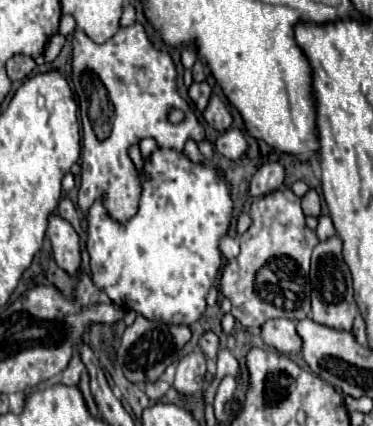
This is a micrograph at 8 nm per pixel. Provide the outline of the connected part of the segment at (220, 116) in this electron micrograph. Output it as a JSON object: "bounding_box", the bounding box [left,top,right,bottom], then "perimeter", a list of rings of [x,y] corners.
{"bounding_box":[204,95,232,131],"perimeter":[[[212,95],[210,103],[204,111],[204,119],[218,131],[226,131],[232,125],[232,115],[230,115],[226,103],[218,95]]]}

